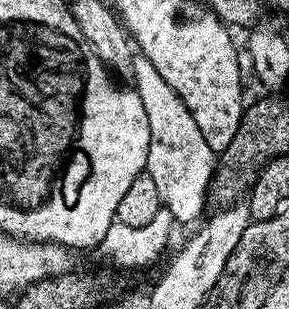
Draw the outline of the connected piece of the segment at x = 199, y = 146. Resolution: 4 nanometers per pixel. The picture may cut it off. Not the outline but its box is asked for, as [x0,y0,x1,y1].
[133,53,216,223]

